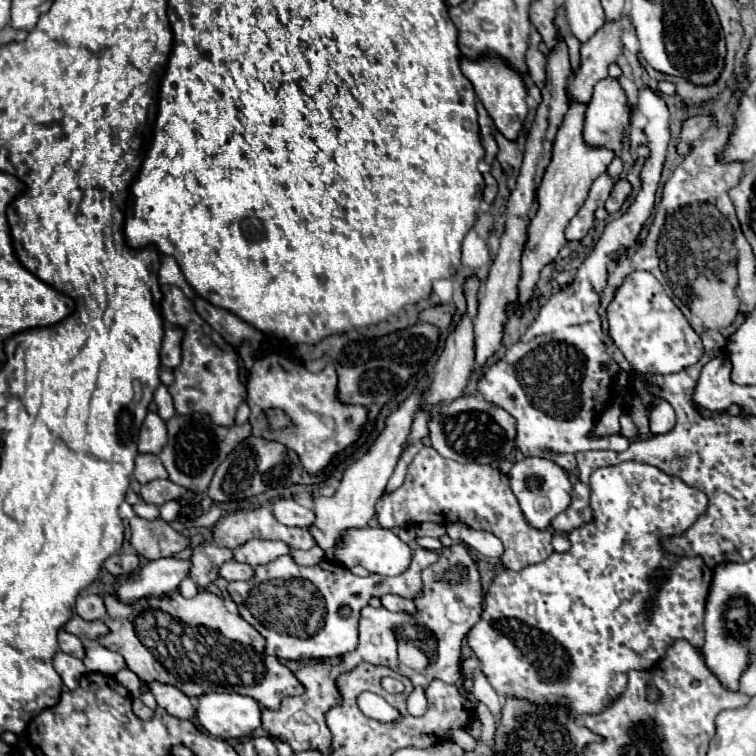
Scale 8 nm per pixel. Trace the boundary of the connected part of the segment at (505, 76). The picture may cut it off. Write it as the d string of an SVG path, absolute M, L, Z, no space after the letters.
M486 56L482 60L466 60L462 58L460 62L462 74L472 82L478 100L484 104L486 112L494 120L494 126L508 138L516 140L520 130L522 130L522 120L526 120L528 108L526 108L526 86L524 80L518 72L514 72L510 66L506 66L504 60L498 60L498 56Z

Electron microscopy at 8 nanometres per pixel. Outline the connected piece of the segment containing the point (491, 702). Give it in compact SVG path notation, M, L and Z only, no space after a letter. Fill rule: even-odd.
M480 670L474 676L474 698L478 702L484 702L490 708L490 712L496 716L496 720L498 720L498 712L502 710L502 698L494 692L494 688L488 682L488 678Z

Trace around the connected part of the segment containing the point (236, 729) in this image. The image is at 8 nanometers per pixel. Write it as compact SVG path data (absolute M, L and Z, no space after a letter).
M204 694L196 700L196 718L212 736L222 740L250 736L260 728L260 704L240 694Z

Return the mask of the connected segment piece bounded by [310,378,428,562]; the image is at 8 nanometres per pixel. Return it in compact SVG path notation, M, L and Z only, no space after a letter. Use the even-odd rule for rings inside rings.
M428 378L418 382L414 394L404 400L398 410L394 410L388 420L386 420L386 428L384 432L376 438L374 446L370 446L370 450L360 458L356 460L350 468L346 468L344 472L344 478L340 482L340 488L338 492L332 496L332 498L314 498L314 512L316 512L316 522L314 522L314 528L310 528L310 534L314 536L316 544L324 550L324 556L326 560L336 560L334 556L334 550L336 546L340 544L342 536L346 530L350 528L364 528L368 526L368 522L374 518L374 504L376 500L384 494L384 488L386 488L386 482L388 478L392 476L396 464L398 464L398 458L402 454L402 444L406 442L408 438L408 432L410 432L410 424L412 424L412 416L414 412L422 406L422 392L424 388L428 386Z

